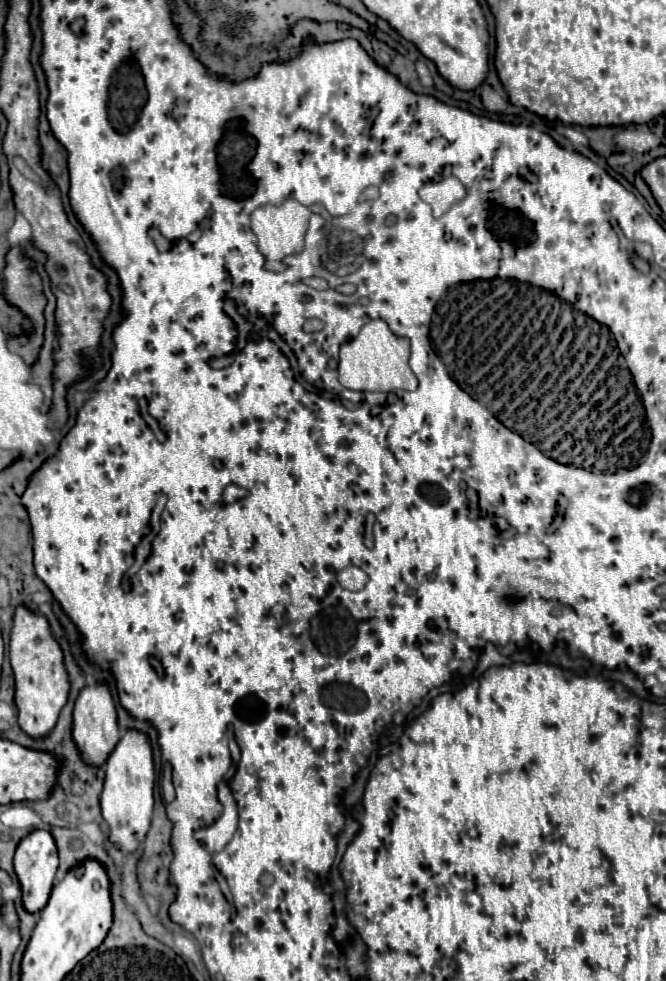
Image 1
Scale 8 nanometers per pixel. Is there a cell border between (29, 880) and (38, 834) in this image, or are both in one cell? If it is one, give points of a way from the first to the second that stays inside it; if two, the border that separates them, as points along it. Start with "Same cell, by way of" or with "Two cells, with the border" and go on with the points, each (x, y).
Same cell, by way of (46, 844)

